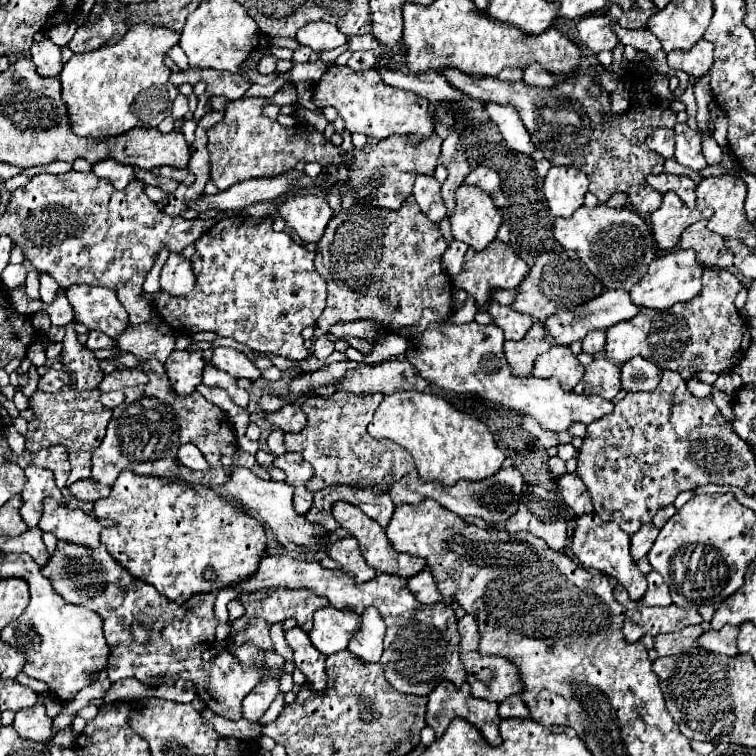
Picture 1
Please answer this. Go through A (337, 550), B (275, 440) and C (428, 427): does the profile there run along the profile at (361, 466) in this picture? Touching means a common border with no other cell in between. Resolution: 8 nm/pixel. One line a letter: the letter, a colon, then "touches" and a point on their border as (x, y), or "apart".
A: apart
B: touches (285, 442)
C: touches (388, 438)

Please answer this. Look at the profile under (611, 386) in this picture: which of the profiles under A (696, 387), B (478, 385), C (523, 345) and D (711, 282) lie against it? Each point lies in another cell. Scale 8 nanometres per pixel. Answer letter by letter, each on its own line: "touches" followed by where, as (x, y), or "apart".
A: apart
B: touches (593, 394)
C: apart
D: touches (611, 360)

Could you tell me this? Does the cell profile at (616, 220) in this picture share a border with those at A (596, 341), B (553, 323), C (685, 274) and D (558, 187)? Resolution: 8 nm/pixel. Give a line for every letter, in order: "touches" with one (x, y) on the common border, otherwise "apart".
A: apart
B: touches (616, 288)
C: touches (645, 273)
D: touches (572, 213)

